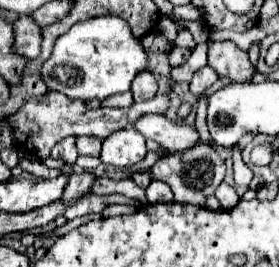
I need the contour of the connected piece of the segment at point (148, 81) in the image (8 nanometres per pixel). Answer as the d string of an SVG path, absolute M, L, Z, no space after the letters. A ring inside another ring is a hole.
M142 72L142 74L138 74L138 78L134 78L134 82L132 82L134 102L146 102L146 100L154 98L156 92L158 92L158 86L156 86L152 72Z

